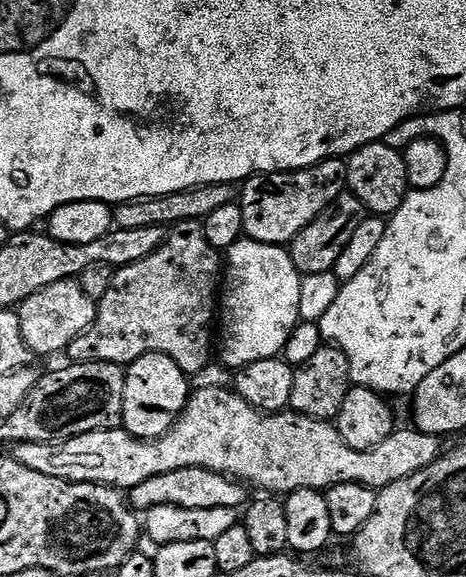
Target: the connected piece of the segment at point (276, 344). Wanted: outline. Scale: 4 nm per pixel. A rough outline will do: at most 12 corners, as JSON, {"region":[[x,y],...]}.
{"region":[[282,245],[226,250],[223,361],[284,351],[304,278]]}

